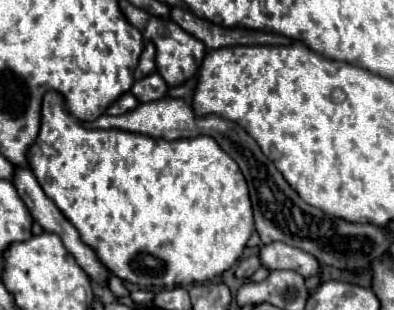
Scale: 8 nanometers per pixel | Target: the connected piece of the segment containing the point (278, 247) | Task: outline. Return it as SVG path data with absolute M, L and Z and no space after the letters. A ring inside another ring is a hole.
M272 241L272 243L262 243L260 245L260 263L270 269L292 269L298 271L304 277L310 277L318 273L318 261L316 257L310 257L310 253L286 245L284 241Z

